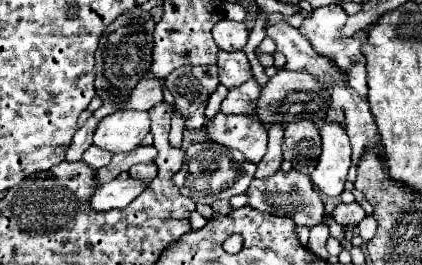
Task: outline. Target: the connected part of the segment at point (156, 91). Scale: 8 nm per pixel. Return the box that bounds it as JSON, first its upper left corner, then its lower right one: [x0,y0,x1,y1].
[124,76,164,110]

